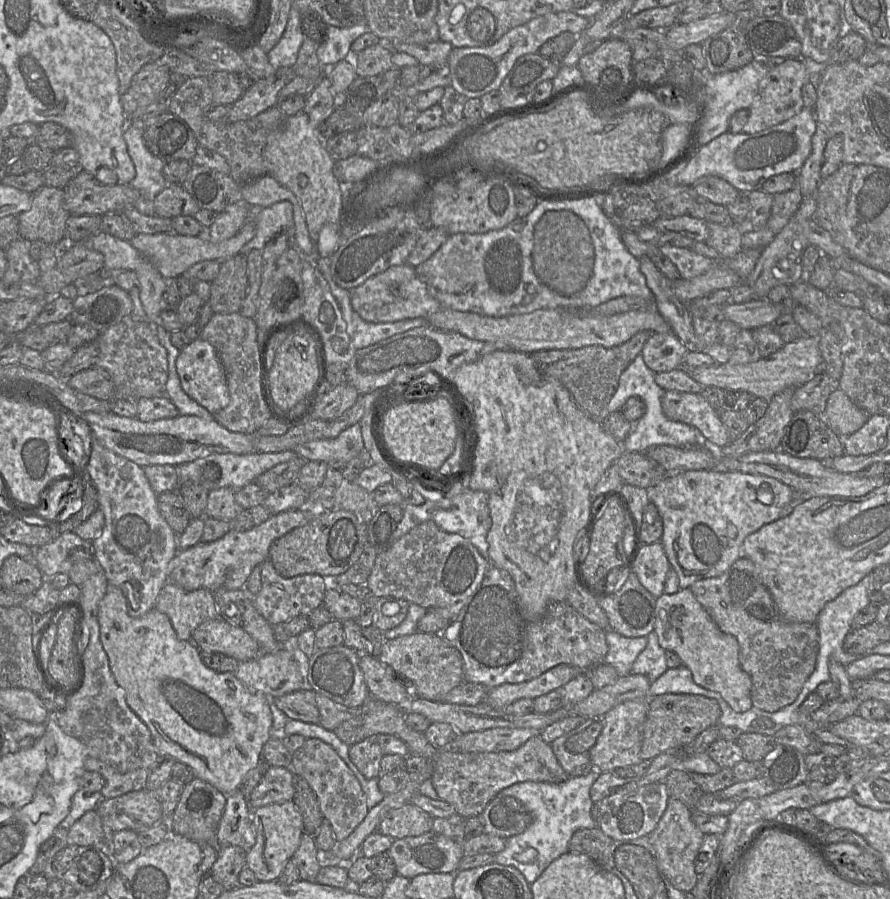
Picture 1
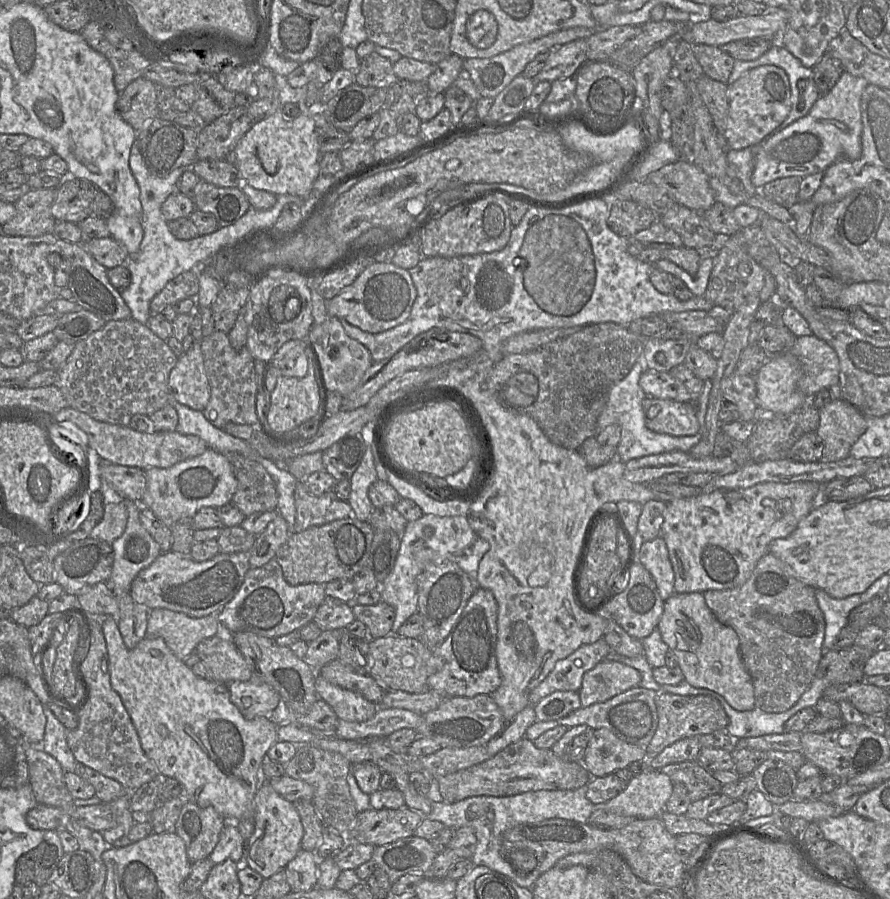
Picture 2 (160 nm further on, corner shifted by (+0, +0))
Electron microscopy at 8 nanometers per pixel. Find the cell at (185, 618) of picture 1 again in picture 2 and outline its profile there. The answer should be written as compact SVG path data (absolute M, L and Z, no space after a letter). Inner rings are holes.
M155 608L148 619L146 637L162 638L181 660L195 653L197 645L220 631L217 614L193 618L164 608Z

